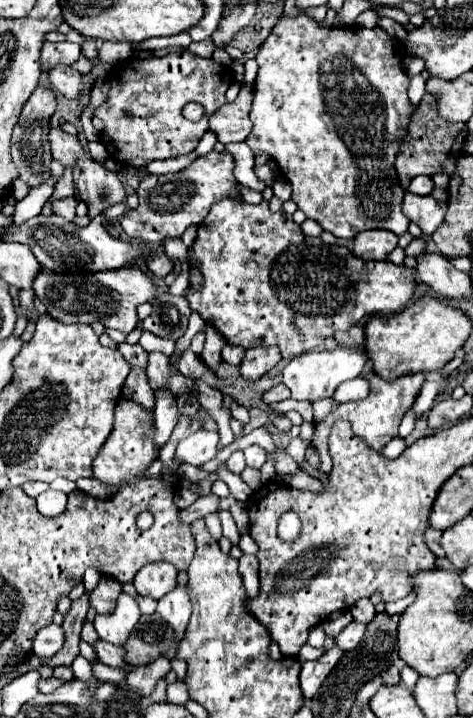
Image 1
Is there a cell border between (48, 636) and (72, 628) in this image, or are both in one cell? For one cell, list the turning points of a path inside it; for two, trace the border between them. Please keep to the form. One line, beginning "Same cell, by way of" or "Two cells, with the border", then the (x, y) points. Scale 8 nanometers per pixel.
Two cells, with the border (49, 664), (50, 660), (55, 655), (57, 655), (57, 653), (63, 648), (65, 636), (62, 625)

